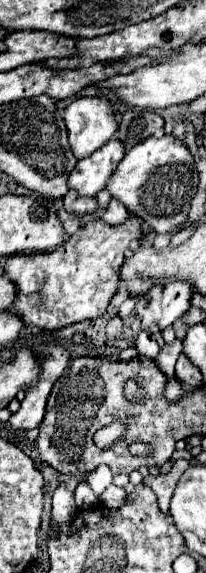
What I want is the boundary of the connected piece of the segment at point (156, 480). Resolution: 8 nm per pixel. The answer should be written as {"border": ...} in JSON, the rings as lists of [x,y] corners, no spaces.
{"border":[[[178,459],[174,463],[174,467],[168,471],[168,473],[160,473],[160,475],[146,475],[144,477],[144,485],[148,485],[156,495],[158,495],[158,505],[164,513],[168,513],[168,505],[170,505],[170,499],[172,499],[172,491],[180,479],[180,475],[188,469],[190,461],[186,459]]]}

